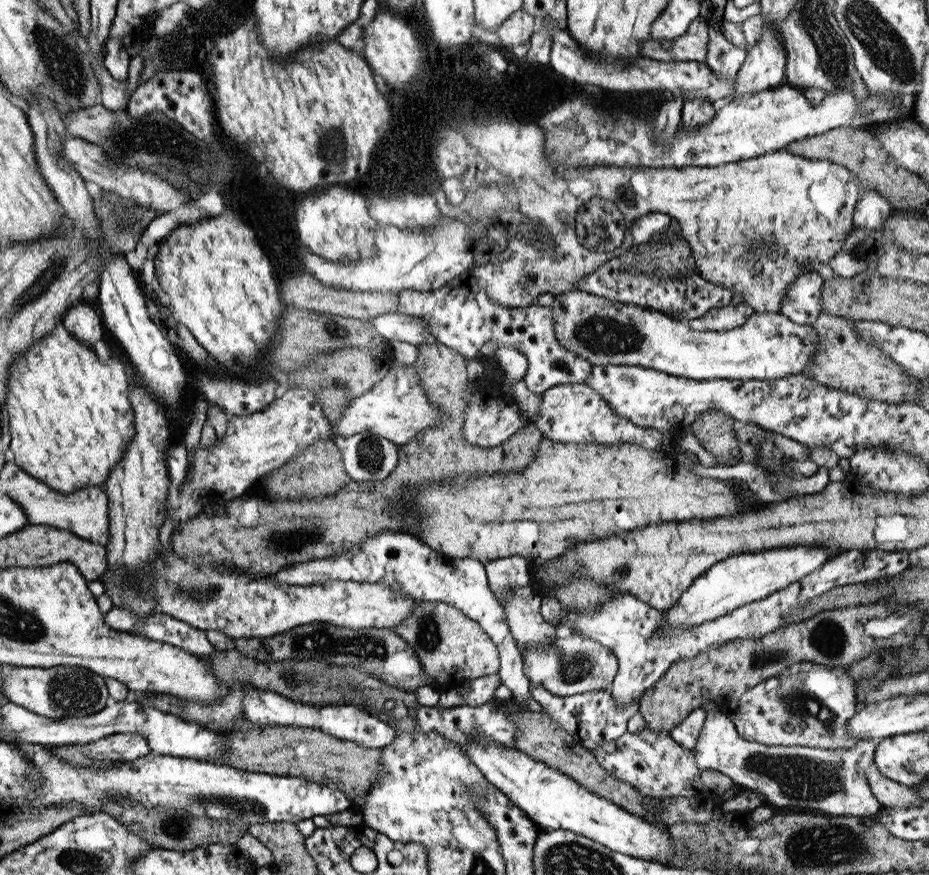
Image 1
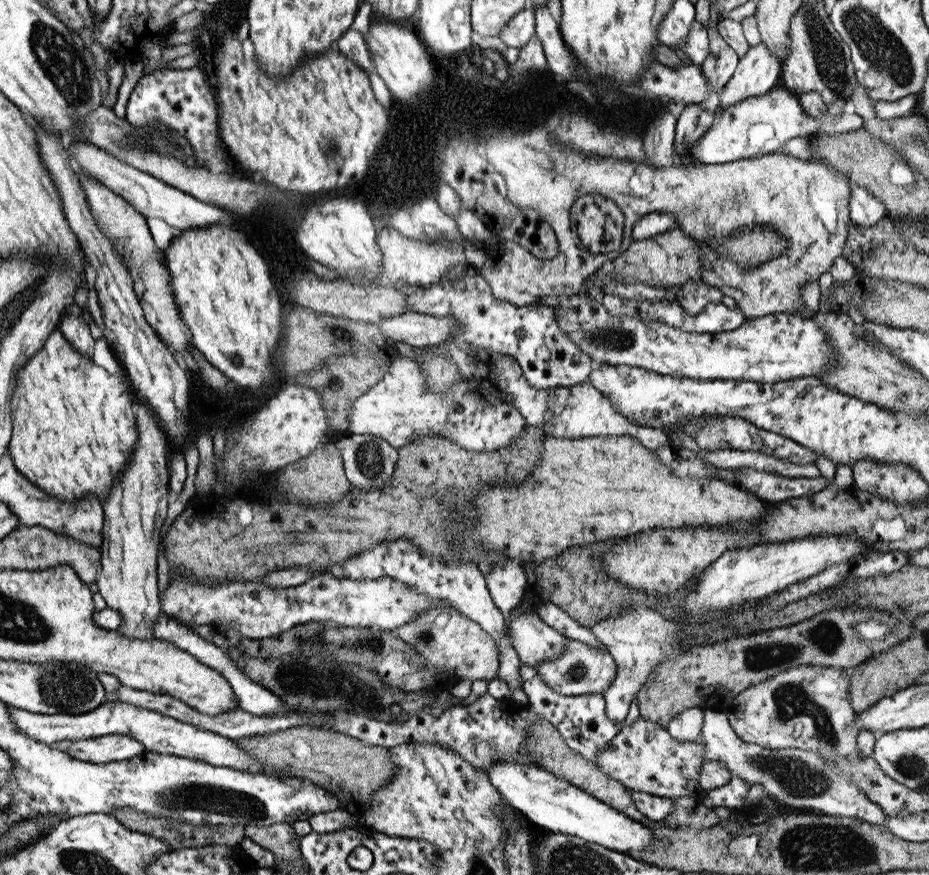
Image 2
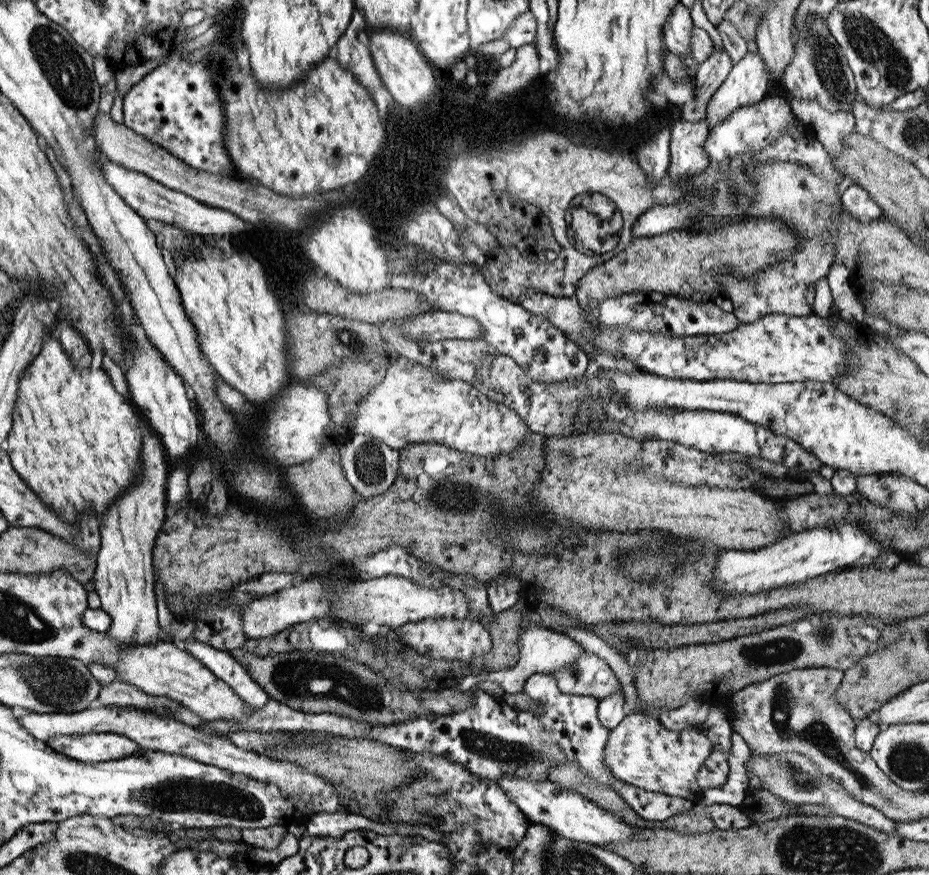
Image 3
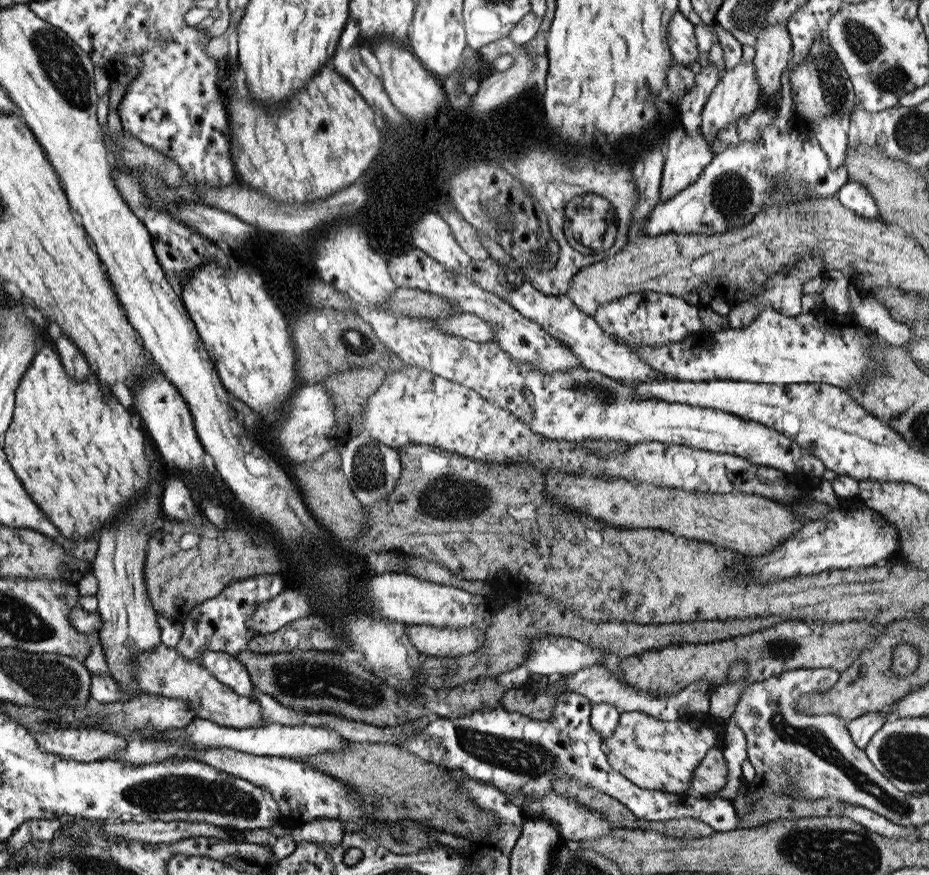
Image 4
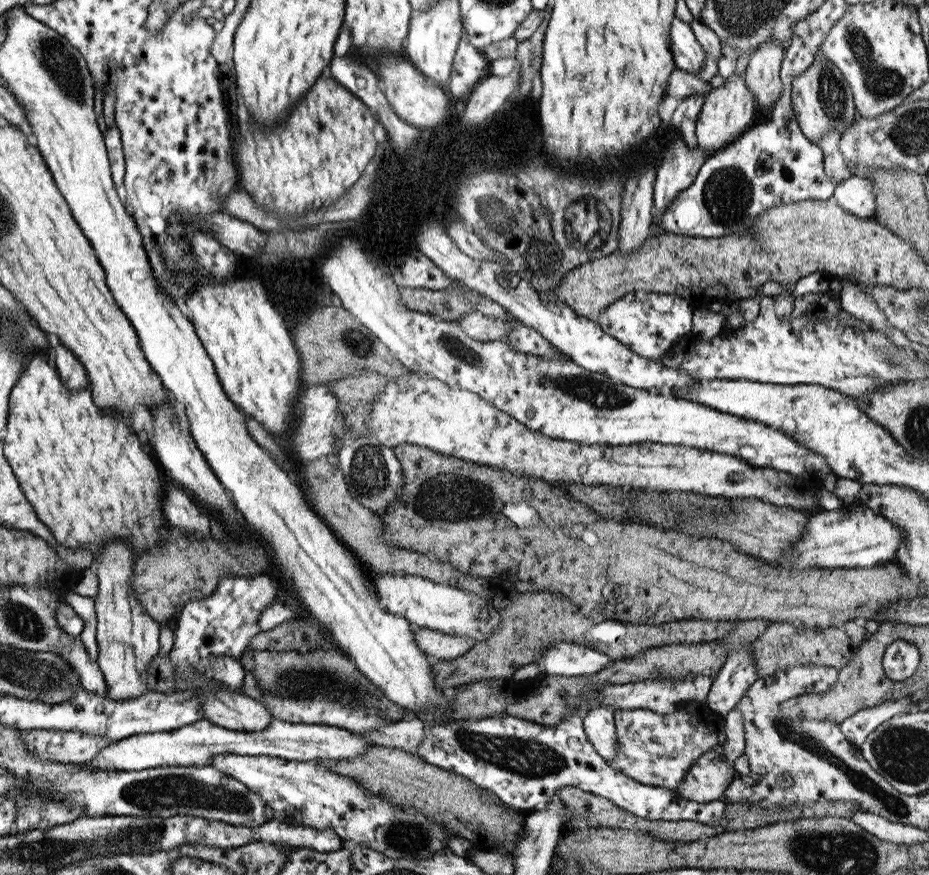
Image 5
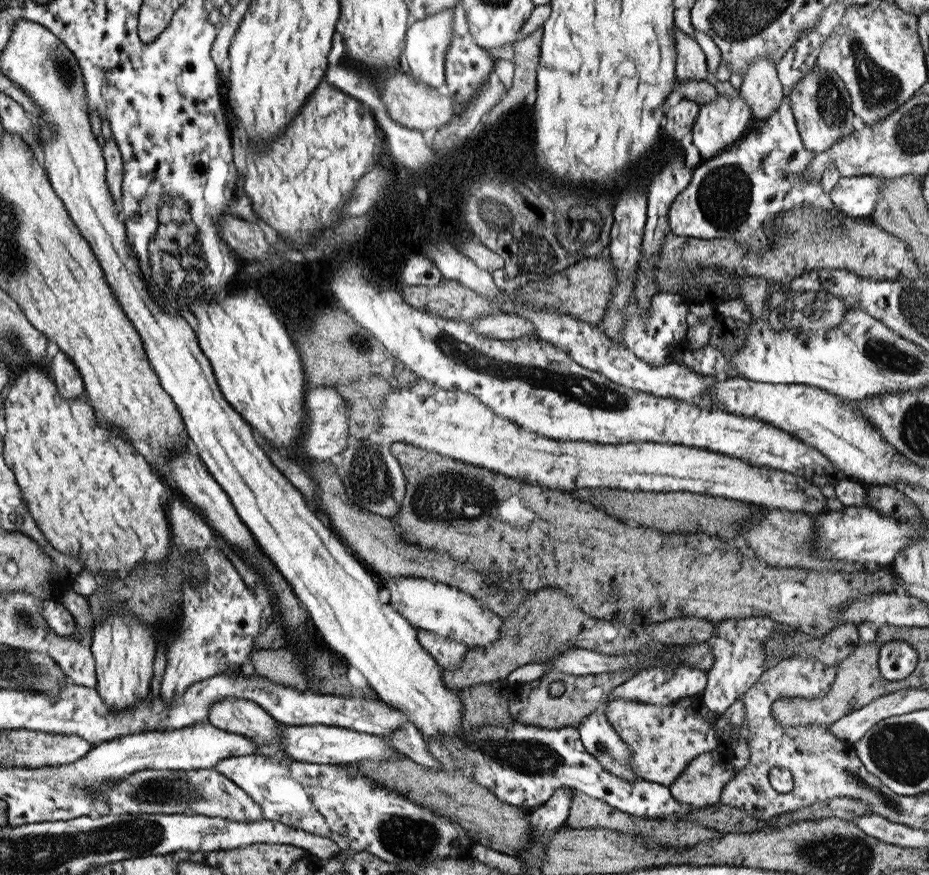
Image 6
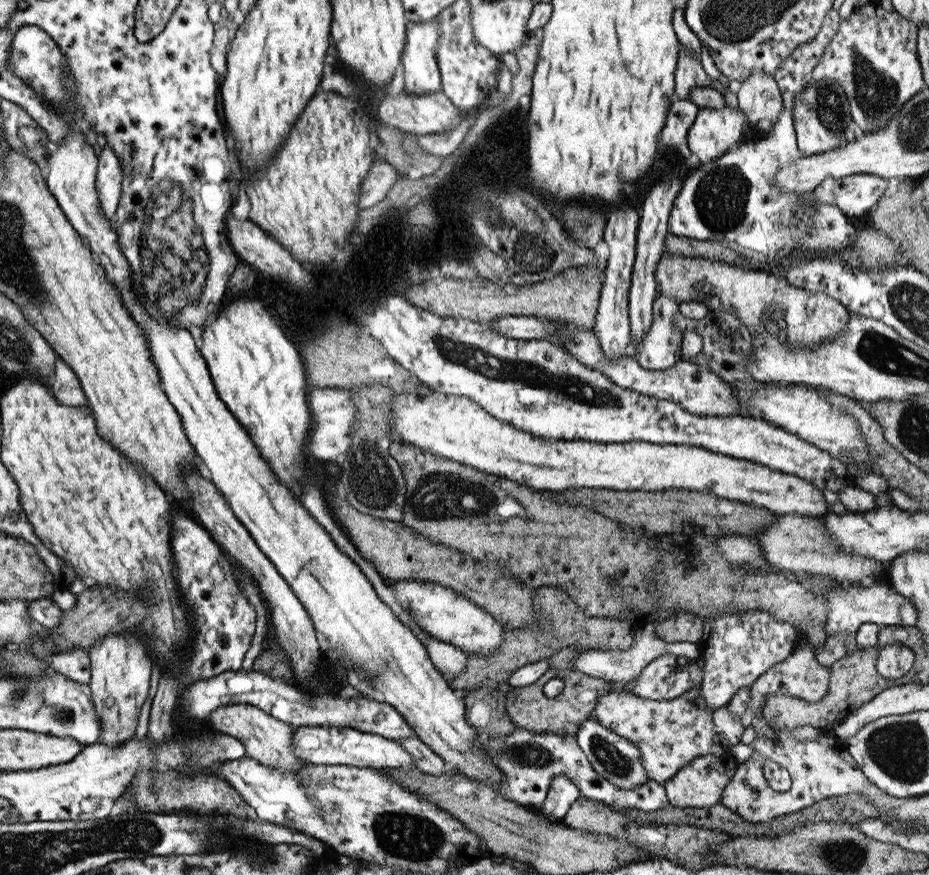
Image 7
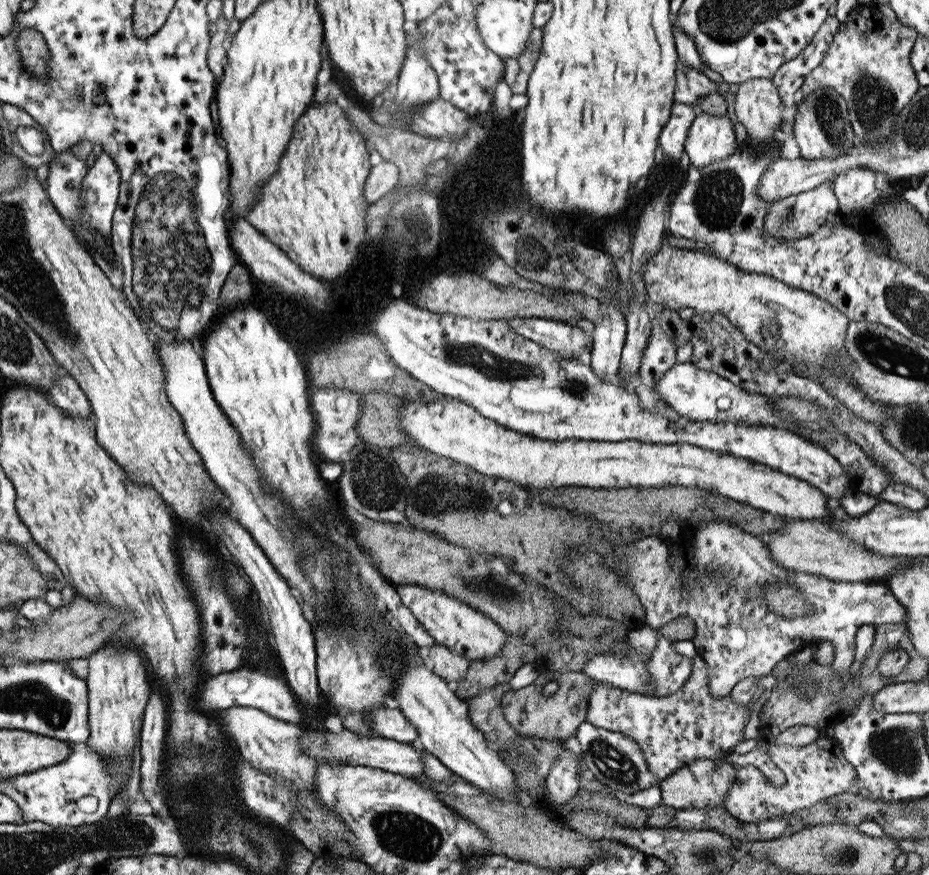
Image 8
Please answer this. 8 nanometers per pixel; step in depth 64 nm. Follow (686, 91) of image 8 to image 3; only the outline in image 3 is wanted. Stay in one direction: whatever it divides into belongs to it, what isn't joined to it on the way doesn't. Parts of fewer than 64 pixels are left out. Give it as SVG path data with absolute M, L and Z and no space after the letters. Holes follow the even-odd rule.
M679 2L662 29L662 38L669 52L680 58L691 55L692 28L693 21L690 17L690 10Z

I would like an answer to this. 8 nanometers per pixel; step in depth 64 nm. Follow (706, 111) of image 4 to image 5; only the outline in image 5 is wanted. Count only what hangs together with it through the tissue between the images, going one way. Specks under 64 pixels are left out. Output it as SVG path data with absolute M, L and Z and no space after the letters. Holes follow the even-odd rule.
M745 73L731 75L726 79L724 87L714 88L705 98L695 128L697 146L711 154L723 149L751 124L757 114L756 107L752 93L747 90Z

